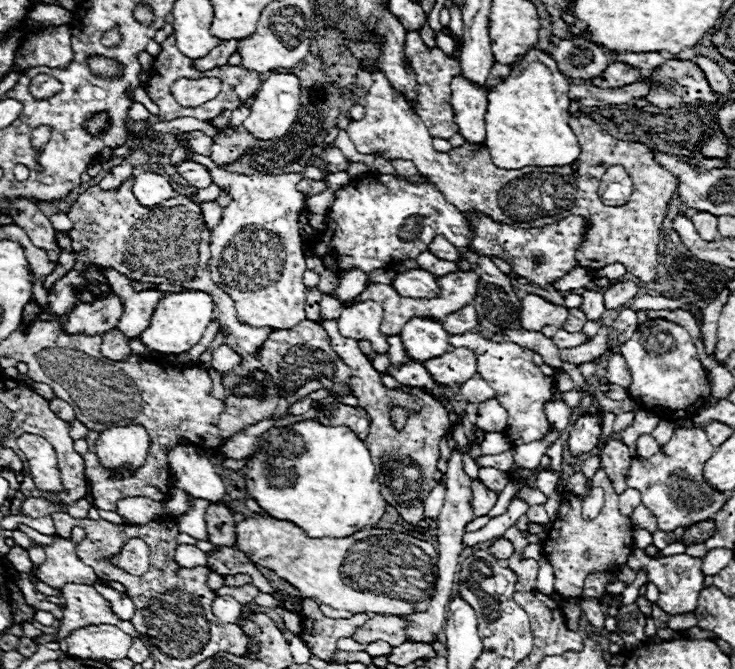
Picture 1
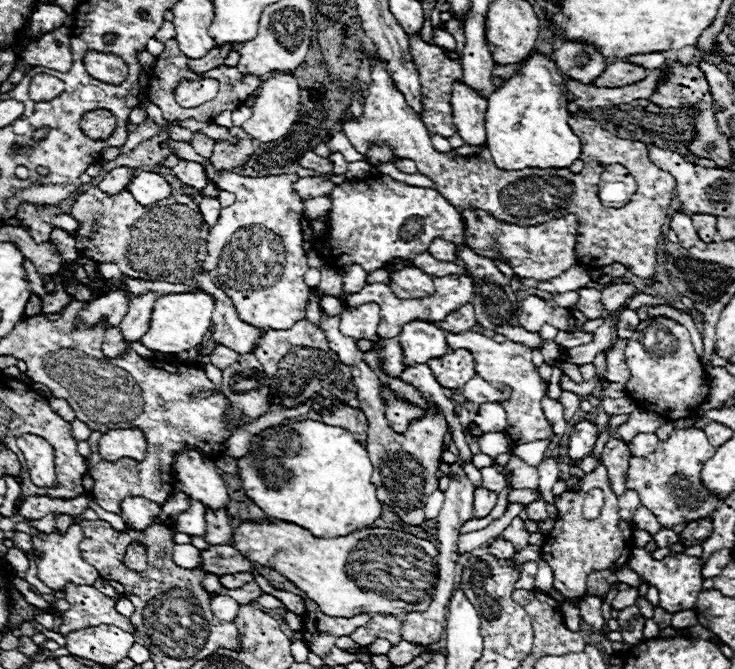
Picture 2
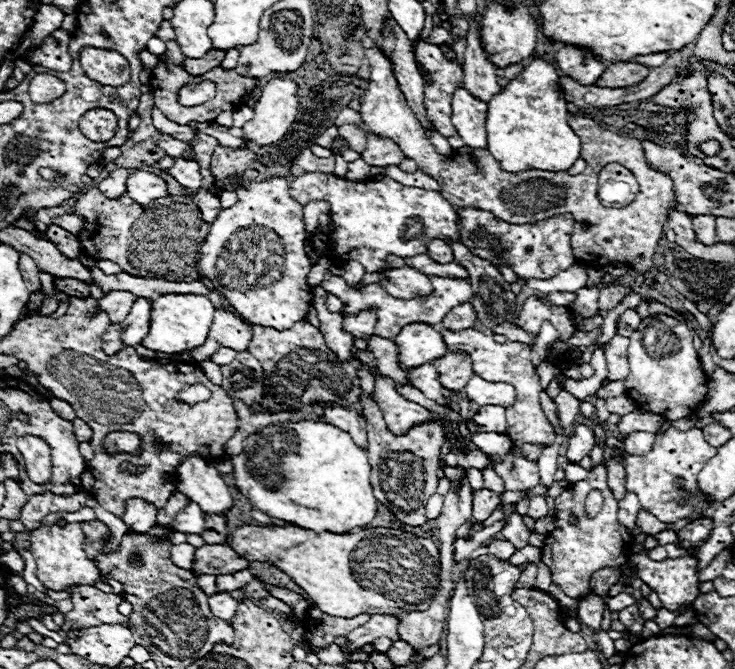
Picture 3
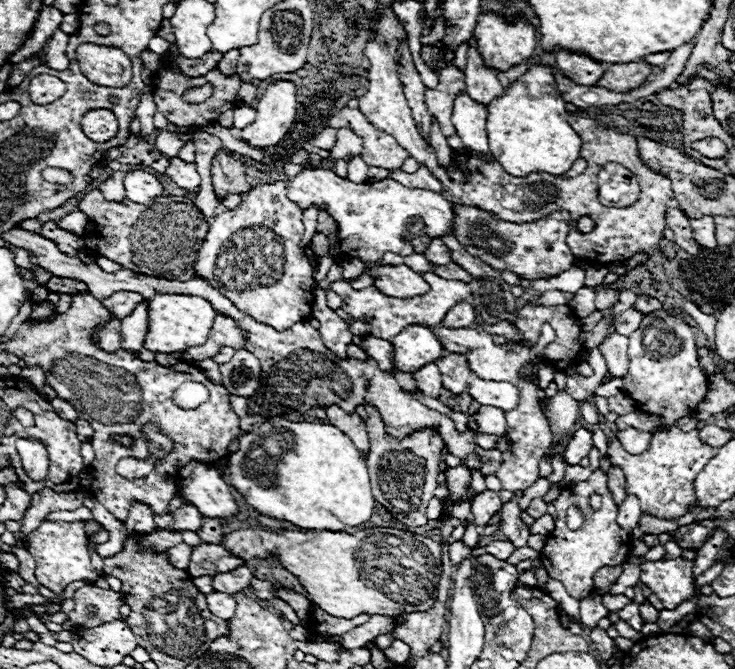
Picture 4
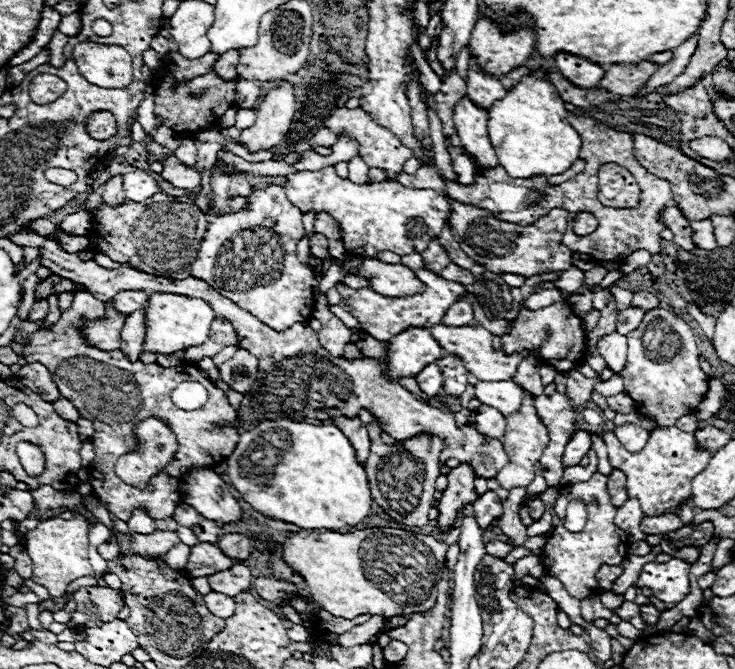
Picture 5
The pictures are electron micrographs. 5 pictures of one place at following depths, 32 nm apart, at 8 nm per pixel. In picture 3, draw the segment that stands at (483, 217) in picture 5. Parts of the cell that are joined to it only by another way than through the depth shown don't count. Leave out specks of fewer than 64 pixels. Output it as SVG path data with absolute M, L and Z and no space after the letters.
M456 208L456 212L460 214L460 242L468 246L472 254L492 262L496 268L512 268L518 278L548 280L576 264L570 248L570 232L574 228L574 220L570 214L556 214L544 222L528 226L512 226L510 222L500 222L486 210Z

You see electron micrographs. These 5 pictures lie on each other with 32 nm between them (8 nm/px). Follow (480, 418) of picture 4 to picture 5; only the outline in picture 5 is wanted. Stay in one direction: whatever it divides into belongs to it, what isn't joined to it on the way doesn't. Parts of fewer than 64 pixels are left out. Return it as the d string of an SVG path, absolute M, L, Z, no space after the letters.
M482 404L476 410L474 422L476 422L476 428L486 436L492 436L492 438L502 438L504 436L506 418L496 408L490 408L490 406Z

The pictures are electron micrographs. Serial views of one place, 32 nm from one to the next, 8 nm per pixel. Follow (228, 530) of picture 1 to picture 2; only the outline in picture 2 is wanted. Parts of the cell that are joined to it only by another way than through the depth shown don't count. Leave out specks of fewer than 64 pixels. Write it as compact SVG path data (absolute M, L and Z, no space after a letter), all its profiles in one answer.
M226 510L206 512L206 526L208 526L208 532L204 534L204 540L208 544L230 544L232 542L232 528L230 528L230 518Z

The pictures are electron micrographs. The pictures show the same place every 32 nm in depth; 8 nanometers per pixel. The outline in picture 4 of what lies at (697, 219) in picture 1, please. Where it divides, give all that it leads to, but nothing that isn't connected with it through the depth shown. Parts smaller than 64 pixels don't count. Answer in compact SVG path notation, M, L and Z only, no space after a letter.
M704 216L700 220L692 220L692 232L696 242L704 248L716 248L716 236L714 236L714 220L710 216Z

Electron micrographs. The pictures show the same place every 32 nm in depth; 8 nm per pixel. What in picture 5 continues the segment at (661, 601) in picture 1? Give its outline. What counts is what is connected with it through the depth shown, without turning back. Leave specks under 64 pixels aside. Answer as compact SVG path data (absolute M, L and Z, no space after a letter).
M672 558L670 562L664 564L648 562L642 566L634 586L650 588L652 594L666 604L666 608L674 608L690 592L688 576L690 564L686 564L684 560Z

